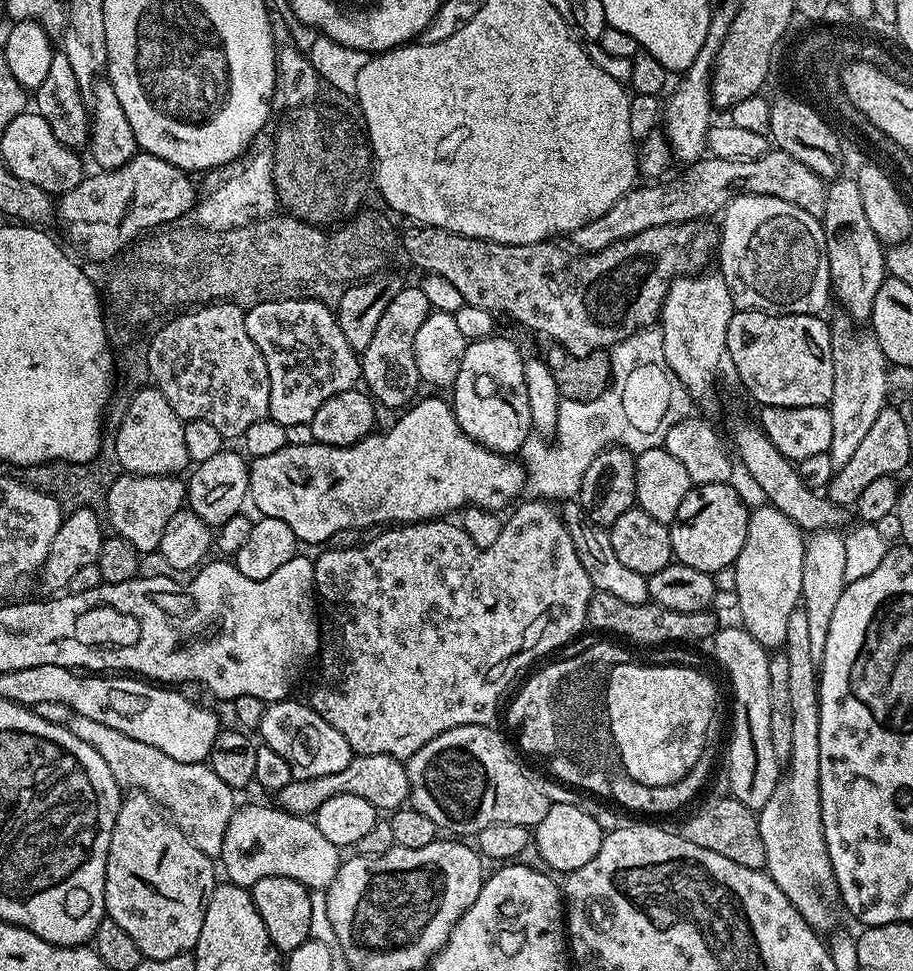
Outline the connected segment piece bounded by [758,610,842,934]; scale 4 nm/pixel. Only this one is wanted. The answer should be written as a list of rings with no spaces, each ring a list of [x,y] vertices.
[[[803,610],[790,614],[790,622],[786,626],[786,655],[790,662],[790,702],[792,712],[796,715],[794,722],[794,746],[792,754],[786,761],[786,771],[780,777],[774,794],[766,802],[766,806],[758,809],[762,846],[766,846],[766,871],[772,881],[790,898],[790,902],[806,918],[810,927],[821,934],[828,934],[837,927],[836,919],[842,916],[842,899],[840,886],[830,864],[830,854],[824,841],[822,826],[822,806],[820,805],[820,743],[818,742],[818,726],[820,725],[820,688],[818,670],[810,660],[810,637],[807,615]]]

